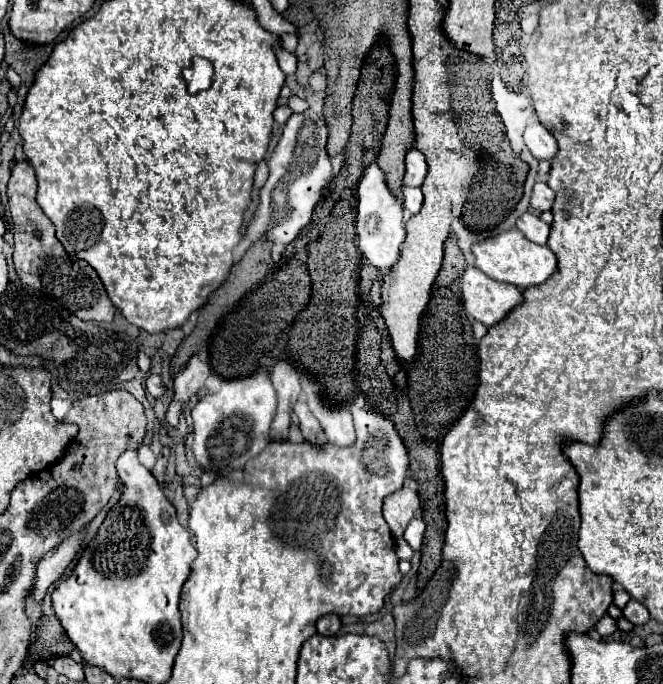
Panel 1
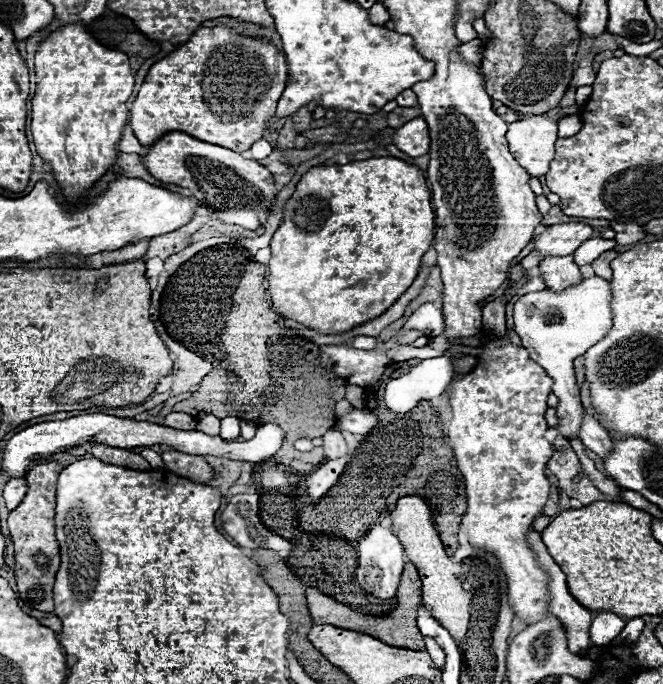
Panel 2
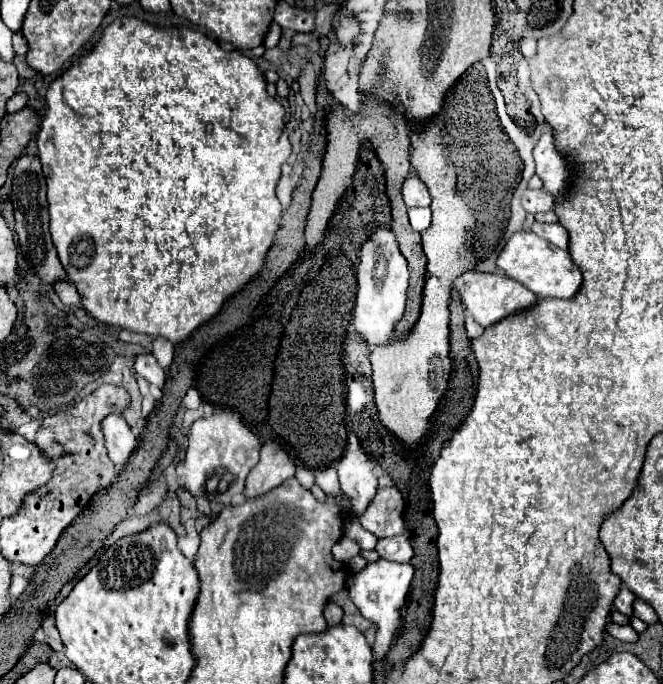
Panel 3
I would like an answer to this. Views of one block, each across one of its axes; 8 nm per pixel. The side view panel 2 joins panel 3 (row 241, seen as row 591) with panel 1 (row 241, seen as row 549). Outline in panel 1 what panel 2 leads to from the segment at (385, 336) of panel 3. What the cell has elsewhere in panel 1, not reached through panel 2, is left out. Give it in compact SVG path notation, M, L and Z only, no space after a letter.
M364 182L364 220L358 218L356 212L356 246L358 250L364 254L366 260L370 260L382 274L386 274L392 264L398 260L398 252L400 252L400 244L404 242L406 230L404 230L404 208L402 208L402 200L398 200L388 186L384 186L384 182L374 182L376 186L380 184L380 188L370 188L372 182Z

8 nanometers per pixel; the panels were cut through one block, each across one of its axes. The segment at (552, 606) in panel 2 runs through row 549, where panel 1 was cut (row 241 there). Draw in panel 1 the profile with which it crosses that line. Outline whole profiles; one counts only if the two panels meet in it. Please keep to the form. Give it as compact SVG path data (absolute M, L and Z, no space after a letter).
M524 212L518 222L516 222L516 228L532 242L536 244L546 244L548 240L548 234L550 234L550 226L546 222L542 222L536 214L532 212Z

